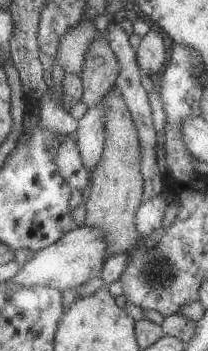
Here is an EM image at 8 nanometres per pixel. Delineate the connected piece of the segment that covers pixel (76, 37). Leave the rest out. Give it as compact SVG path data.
M86 18L68 35L62 37L57 60L67 73L83 73L90 45L98 34L100 33L93 20Z

